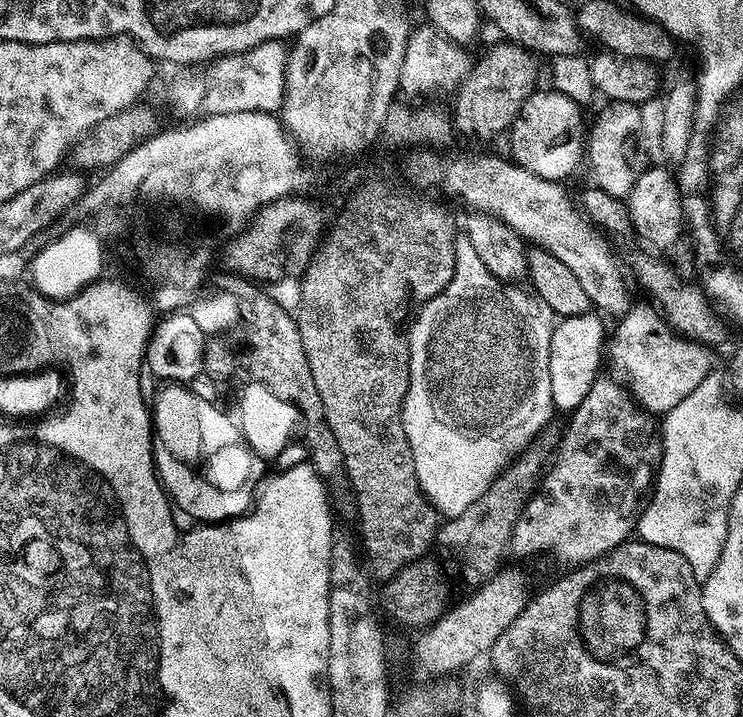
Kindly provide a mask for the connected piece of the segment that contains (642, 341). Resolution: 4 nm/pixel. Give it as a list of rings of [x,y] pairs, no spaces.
[[[648,304],[629,307],[619,317],[616,333],[613,336],[611,333],[610,348],[612,344],[613,362],[628,375],[627,387],[635,403],[652,412],[666,414],[678,406],[686,394],[698,390],[698,386],[713,371],[712,352],[707,343],[674,330],[657,309],[656,312]]]

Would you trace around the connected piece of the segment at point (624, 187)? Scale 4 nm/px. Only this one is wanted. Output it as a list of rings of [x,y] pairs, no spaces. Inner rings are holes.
[[[621,100],[609,101],[605,105],[594,126],[587,129],[586,164],[592,167],[595,187],[608,195],[626,198],[642,171],[642,164],[636,161],[636,140],[638,144],[642,132],[641,110],[639,105]]]

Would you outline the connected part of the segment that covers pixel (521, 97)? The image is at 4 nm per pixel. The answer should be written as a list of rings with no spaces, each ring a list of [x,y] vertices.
[[[501,42],[496,44],[484,57],[473,63],[469,74],[459,84],[456,96],[456,114],[454,113],[454,124],[457,129],[464,132],[473,132],[476,136],[492,136],[495,132],[507,133],[516,120],[516,115],[522,110],[526,98],[537,91],[536,84],[536,60],[537,57],[529,52],[520,43]]]

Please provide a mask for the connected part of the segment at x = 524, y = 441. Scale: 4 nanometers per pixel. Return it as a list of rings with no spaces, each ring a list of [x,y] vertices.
[[[457,247],[455,275],[437,296],[431,296],[430,299],[423,301],[417,307],[420,308],[417,312],[415,309],[414,319],[406,332],[408,338],[408,389],[406,398],[400,406],[400,417],[402,426],[406,430],[406,438],[410,442],[414,470],[420,483],[420,489],[423,490],[430,503],[436,507],[437,513],[444,518],[460,516],[462,510],[474,506],[474,502],[478,502],[478,498],[482,498],[482,494],[486,494],[486,490],[494,482],[494,478],[500,475],[553,419],[554,405],[550,390],[550,338],[554,327],[554,313],[535,292],[531,290],[523,292],[522,289],[515,288],[515,286],[515,283],[505,282],[501,277],[493,276],[490,270],[486,270],[486,266],[480,261],[478,254],[474,254],[472,248]]]

